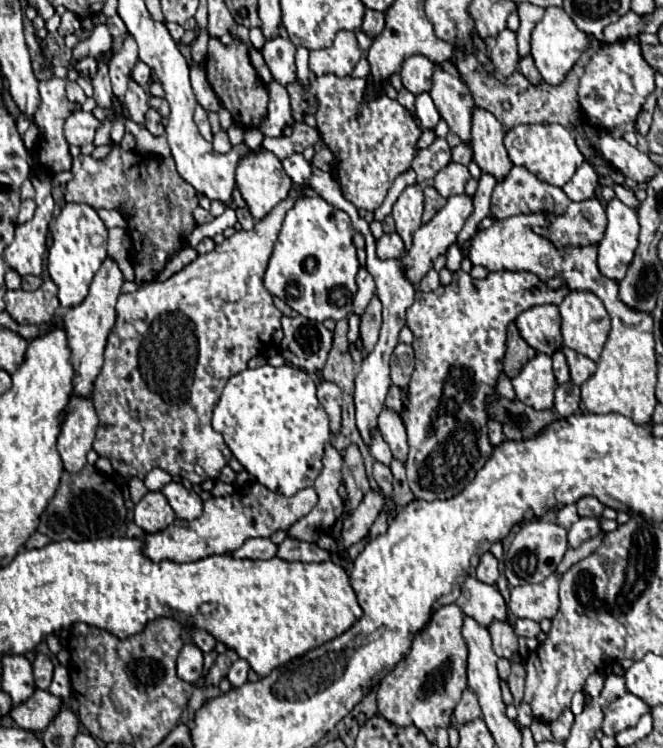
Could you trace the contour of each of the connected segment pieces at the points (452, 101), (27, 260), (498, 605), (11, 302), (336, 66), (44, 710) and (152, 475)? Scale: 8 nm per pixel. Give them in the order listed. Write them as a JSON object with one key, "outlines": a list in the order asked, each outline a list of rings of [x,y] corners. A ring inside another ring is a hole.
{"outlines":[[[[435,67],[433,73],[433,89],[431,99],[437,105],[441,117],[447,121],[449,129],[459,135],[459,139],[469,145],[471,141],[471,111],[473,111],[473,97],[465,83],[447,73],[443,67]]],[[[31,173],[31,183],[35,187],[35,217],[23,225],[17,225],[13,243],[5,249],[5,261],[11,269],[23,275],[41,275],[43,255],[47,251],[49,221],[53,217],[53,197],[51,183],[47,179]]],[[[467,577],[463,589],[469,593],[469,597],[461,595],[457,605],[467,617],[473,617],[483,627],[489,627],[493,619],[507,623],[507,605],[497,587],[481,583],[475,577]]],[[[47,279],[37,291],[5,291],[3,299],[17,323],[49,323],[59,311],[57,285],[51,279]]],[[[339,31],[333,45],[327,49],[311,51],[309,57],[309,69],[321,77],[321,75],[337,75],[347,77],[355,69],[355,65],[361,59],[361,49],[357,45],[353,31]]],[[[35,689],[27,701],[15,705],[9,711],[9,717],[23,729],[43,731],[53,721],[53,715],[57,715],[57,707],[61,707],[61,699],[63,697],[55,697],[49,691]]],[[[155,468],[146,475],[144,484],[149,491],[161,491],[162,488],[171,481],[171,475],[162,469]]]]}

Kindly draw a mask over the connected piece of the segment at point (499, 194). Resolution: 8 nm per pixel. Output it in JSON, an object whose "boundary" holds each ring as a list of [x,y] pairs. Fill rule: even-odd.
{"boundary":[[[513,165],[511,173],[497,181],[493,195],[491,195],[491,217],[495,221],[523,215],[523,213],[547,213],[549,227],[533,227],[533,231],[545,239],[549,239],[557,249],[561,247],[585,247],[585,245],[597,245],[603,239],[605,227],[607,227],[607,215],[605,207],[597,197],[585,199],[585,201],[571,201],[561,187],[549,185],[541,179],[537,179],[533,173],[529,173],[525,167]]]}

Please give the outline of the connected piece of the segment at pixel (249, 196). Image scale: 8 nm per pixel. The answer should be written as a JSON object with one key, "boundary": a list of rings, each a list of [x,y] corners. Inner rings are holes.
{"boundary":[[[265,149],[243,157],[237,165],[235,179],[251,215],[257,221],[285,199],[293,187],[293,181],[285,175],[281,161]]]}

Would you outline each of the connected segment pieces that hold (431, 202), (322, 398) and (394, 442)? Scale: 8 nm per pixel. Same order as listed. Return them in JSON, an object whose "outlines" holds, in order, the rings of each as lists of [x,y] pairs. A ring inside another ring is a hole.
{"outlines":[[[[425,187],[425,213],[423,213],[423,223],[427,223],[443,205],[447,203],[445,197],[437,193],[433,187]]],[[[323,381],[317,387],[317,397],[319,397],[319,403],[323,405],[323,409],[327,411],[329,419],[331,419],[331,433],[339,435],[339,429],[341,429],[341,405],[343,405],[341,389],[335,383]]],[[[383,409],[377,423],[379,423],[379,429],[383,433],[383,439],[391,447],[393,457],[399,459],[401,463],[405,463],[409,445],[407,445],[407,431],[405,431],[405,425],[401,423],[401,417],[393,415],[393,411],[389,411],[389,409]]]]}

